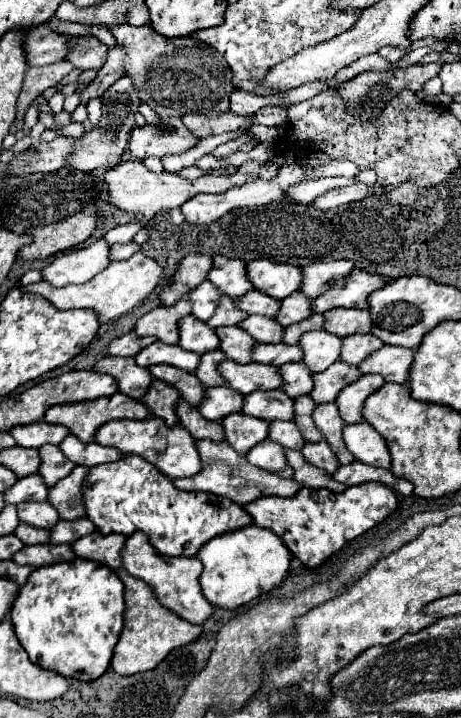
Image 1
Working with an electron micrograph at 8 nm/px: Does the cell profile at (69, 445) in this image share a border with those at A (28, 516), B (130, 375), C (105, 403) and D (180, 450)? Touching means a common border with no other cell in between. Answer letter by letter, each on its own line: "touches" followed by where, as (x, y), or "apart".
A: apart
B: apart
C: touches (80, 439)
D: touches (109, 445)

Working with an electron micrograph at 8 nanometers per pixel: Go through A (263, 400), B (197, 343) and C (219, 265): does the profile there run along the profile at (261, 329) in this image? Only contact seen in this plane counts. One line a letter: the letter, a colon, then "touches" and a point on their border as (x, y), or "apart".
A: apart
B: apart
C: apart

